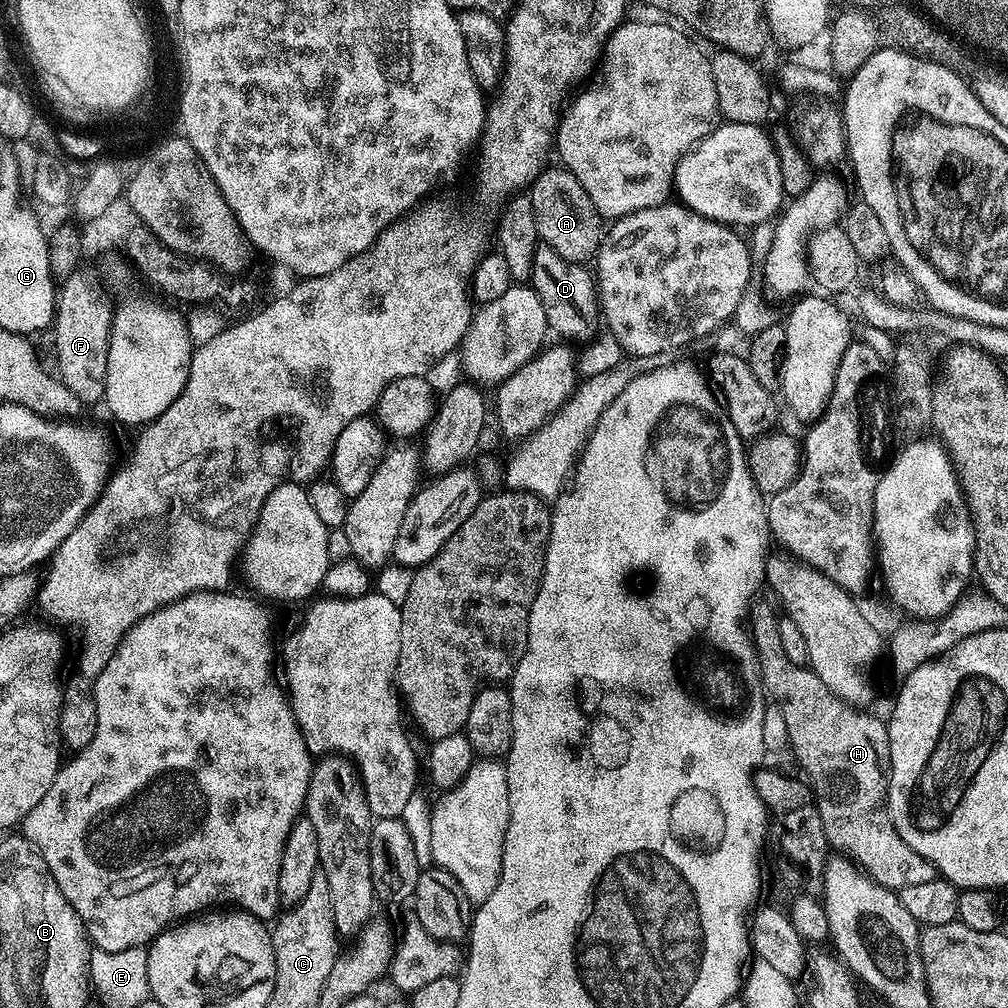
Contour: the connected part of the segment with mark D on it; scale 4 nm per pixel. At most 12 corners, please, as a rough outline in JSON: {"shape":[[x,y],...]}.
{"shape":[[537,244],[530,286],[561,341],[597,335],[593,273]]}

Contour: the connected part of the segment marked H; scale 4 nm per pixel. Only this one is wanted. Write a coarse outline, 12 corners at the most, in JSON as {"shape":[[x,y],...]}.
{"shape":[[757,603],[767,699],[829,845],[897,894],[937,879],[888,813],[887,723],[782,650]]}

